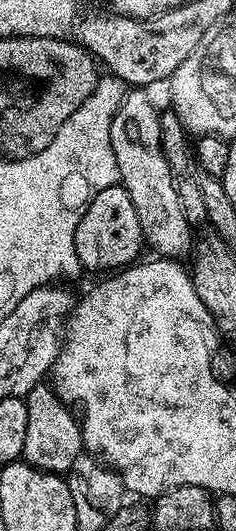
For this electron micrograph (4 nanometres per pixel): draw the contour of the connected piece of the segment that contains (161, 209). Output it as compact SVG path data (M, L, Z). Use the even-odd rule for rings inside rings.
M145 90L126 91L121 105L111 118L111 150L115 150L115 166L119 166L119 183L131 194L131 202L135 206L135 214L139 214L139 226L146 245L154 248L161 258L185 258L190 255L195 232L192 232L191 221L183 214L183 206L179 206L179 194L175 194L175 182L171 182L171 170L163 154L159 130L161 118L159 108Z

